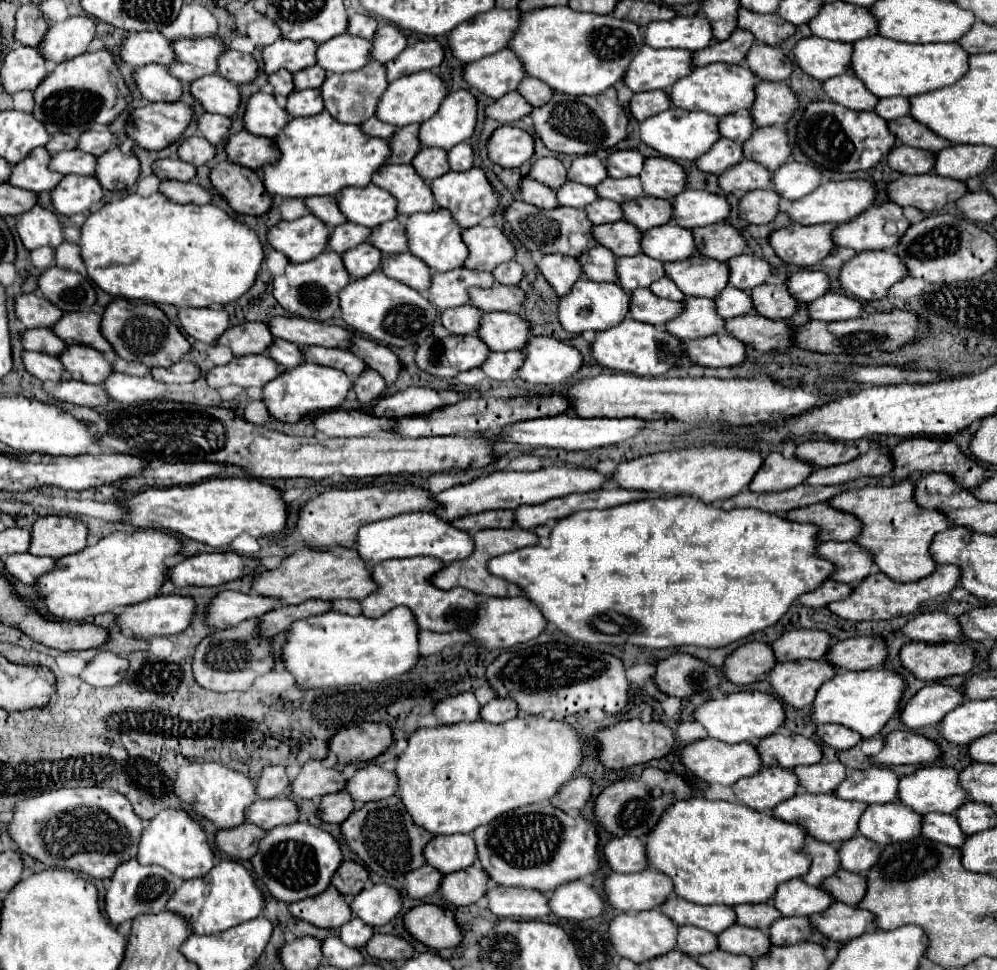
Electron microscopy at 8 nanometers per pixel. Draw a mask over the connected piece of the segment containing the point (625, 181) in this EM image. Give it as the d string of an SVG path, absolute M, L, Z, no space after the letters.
M606 178L602 184L596 186L596 192L600 198L608 198L614 202L628 202L644 196L640 178Z

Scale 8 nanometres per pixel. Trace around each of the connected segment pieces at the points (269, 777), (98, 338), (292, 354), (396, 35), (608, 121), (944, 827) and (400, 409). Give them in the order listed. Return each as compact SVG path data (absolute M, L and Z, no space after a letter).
M266 766L258 784L256 784L256 792L260 794L278 794L282 796L286 790L290 788L290 778L286 776L286 768L284 766Z
M70 312L52 328L66 344L86 344L104 354L112 352L112 346L100 332L100 316L96 312Z
M276 340L268 348L268 354L284 368L296 368L296 366L304 364L304 356L302 356L302 350L298 348L298 344L292 344L286 340Z
M382 24L372 38L372 60L386 64L388 60L396 58L408 44L408 38L402 34L400 28L394 24Z
M608 88L602 96L570 96L556 92L548 104L534 108L530 116L544 144L550 150L564 154L592 154L598 150L608 150L628 136L628 116L618 102L616 88Z
M940 812L924 816L922 836L930 840L938 840L942 844L950 844L952 848L960 848L966 840L966 834L958 824L956 814L940 814Z
M410 386L406 390L400 390L396 394L380 398L376 404L368 406L368 410L374 416L400 418L400 416L414 416L414 414L434 412L442 406L444 406L444 400L440 398L440 394L436 390Z

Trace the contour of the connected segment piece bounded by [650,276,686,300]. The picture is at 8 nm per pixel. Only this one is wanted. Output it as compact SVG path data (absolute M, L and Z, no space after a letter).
M666 276L660 278L660 280L656 280L656 282L650 286L650 290L652 290L656 296L668 298L668 300L684 300L684 298L686 298L686 296L682 294L682 290L680 290L672 280L668 280Z

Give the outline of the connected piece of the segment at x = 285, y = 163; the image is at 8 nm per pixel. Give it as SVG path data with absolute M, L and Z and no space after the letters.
M326 112L308 118L292 118L276 138L276 148L282 156L276 164L264 168L264 186L270 194L290 198L334 196L348 186L368 186L372 174L392 154L388 140L366 136L360 126L342 124Z

